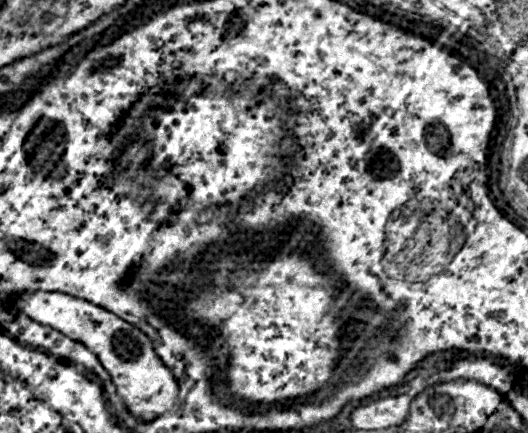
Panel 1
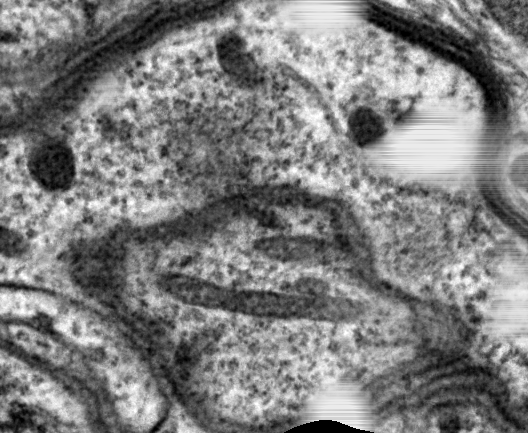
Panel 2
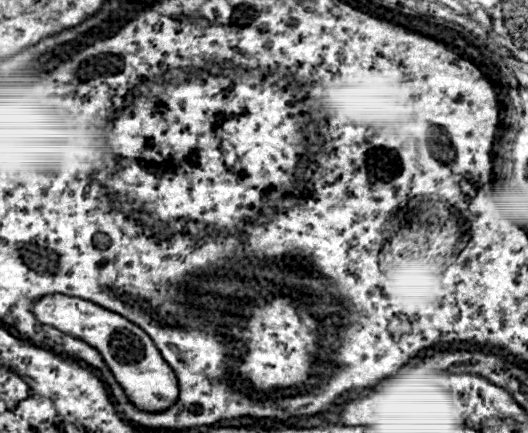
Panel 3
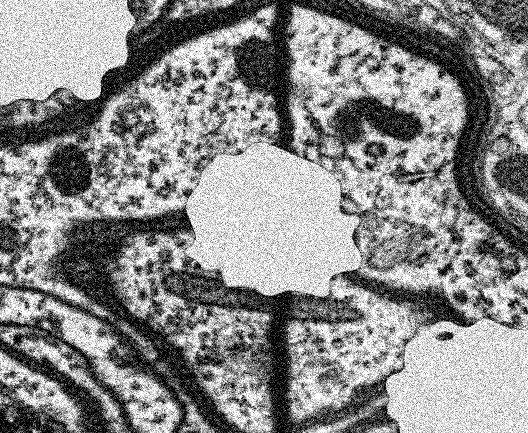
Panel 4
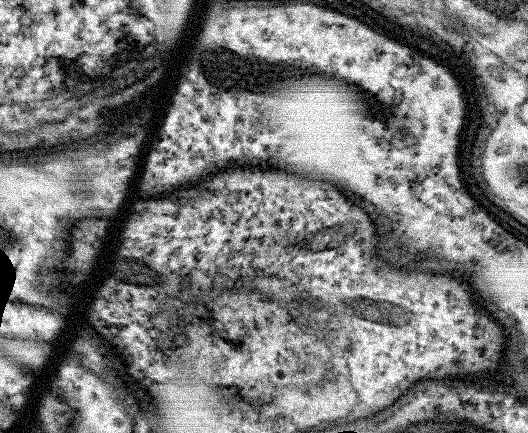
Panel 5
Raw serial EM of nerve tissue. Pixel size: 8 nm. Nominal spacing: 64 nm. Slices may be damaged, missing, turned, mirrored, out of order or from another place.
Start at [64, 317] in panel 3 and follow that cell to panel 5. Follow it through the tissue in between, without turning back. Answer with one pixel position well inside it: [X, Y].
[103, 422]

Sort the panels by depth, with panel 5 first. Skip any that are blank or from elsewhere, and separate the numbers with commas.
5, 4, 2, 1, 3

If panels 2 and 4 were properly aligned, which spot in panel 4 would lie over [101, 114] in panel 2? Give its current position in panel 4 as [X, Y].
[116, 115]

